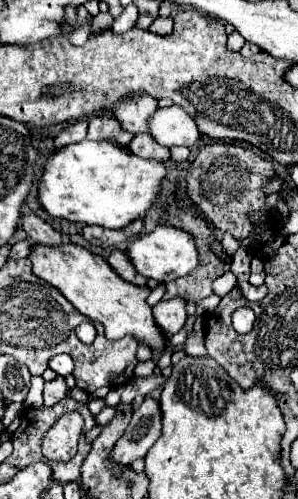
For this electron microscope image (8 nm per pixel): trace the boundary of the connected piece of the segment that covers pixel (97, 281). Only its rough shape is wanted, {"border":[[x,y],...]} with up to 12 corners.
{"border":[[35,244],[33,272],[109,340],[131,334],[157,356],[149,286],[75,244]]}

